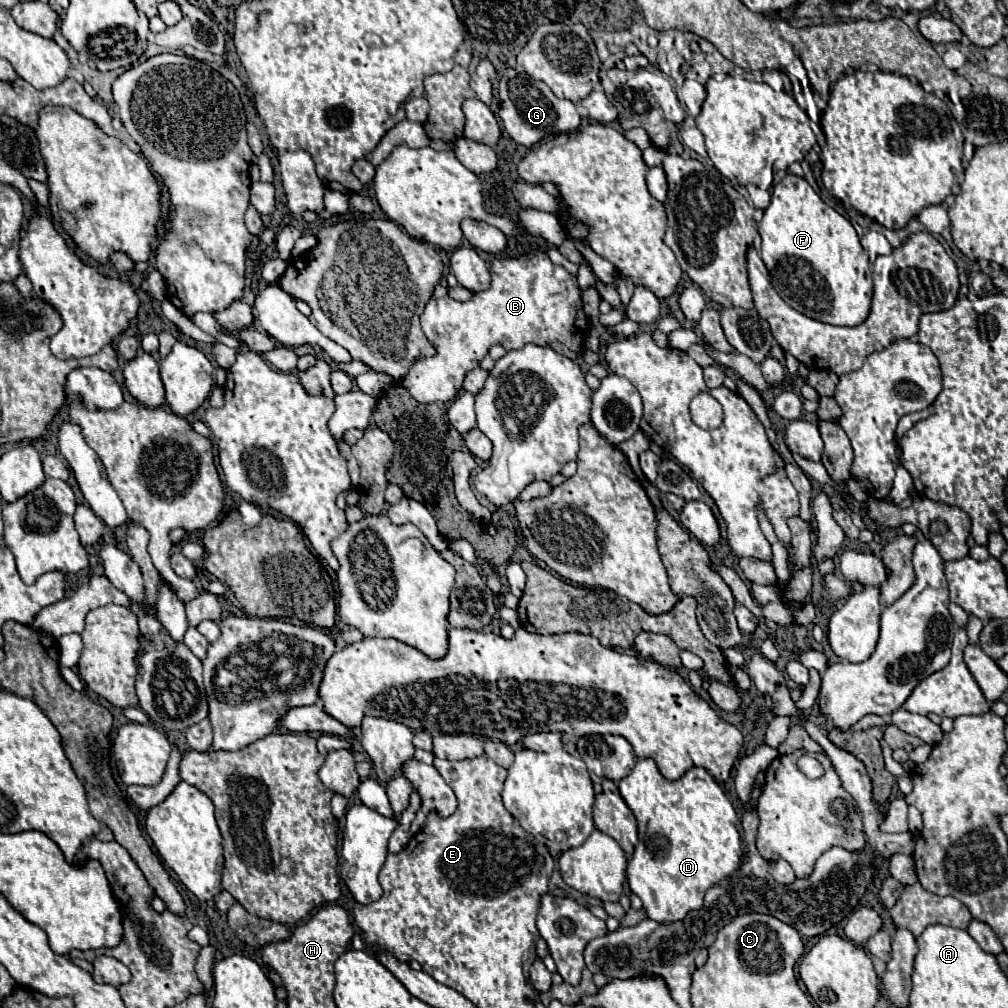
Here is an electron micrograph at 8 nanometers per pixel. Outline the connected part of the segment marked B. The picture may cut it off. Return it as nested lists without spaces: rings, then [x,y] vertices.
[[[539,249],[522,258],[496,256],[488,290],[472,294],[468,302],[458,302],[450,296],[440,300],[430,298],[420,322],[426,338],[436,348],[436,356],[414,362],[404,376],[402,386],[424,404],[452,400],[458,394],[464,376],[480,364],[494,344],[516,350],[534,342],[576,360],[584,350],[584,336],[588,330],[588,318],[580,308],[576,278]]]

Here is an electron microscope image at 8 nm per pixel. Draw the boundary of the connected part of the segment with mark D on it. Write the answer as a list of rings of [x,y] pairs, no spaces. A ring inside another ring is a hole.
[[[644,758],[636,762],[630,776],[620,780],[618,788],[638,820],[638,844],[644,846],[636,848],[628,862],[630,890],[642,900],[644,912],[648,914],[650,920],[656,920],[660,924],[678,922],[690,910],[702,906],[708,888],[732,876],[740,866],[742,848],[740,848],[740,834],[736,828],[738,814],[732,802],[726,798],[720,784],[714,780],[714,776],[698,766],[690,768],[682,778],[670,782],[658,772],[656,762],[652,758]]]

